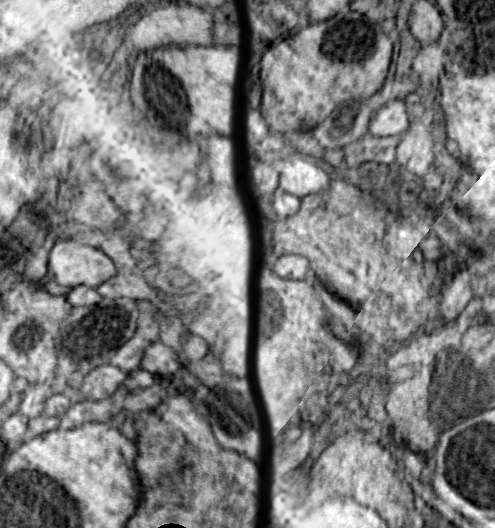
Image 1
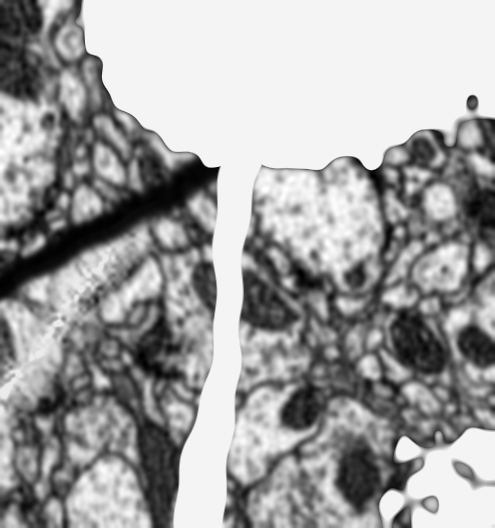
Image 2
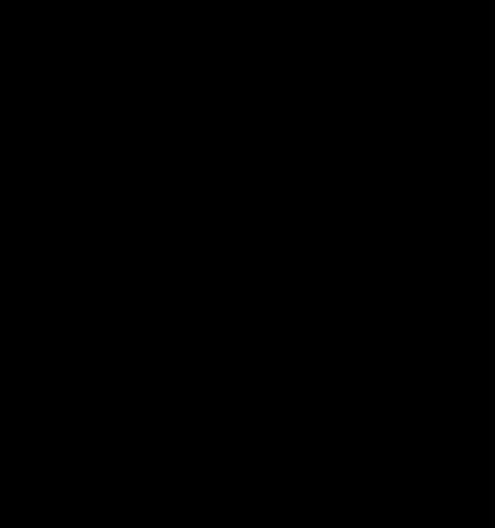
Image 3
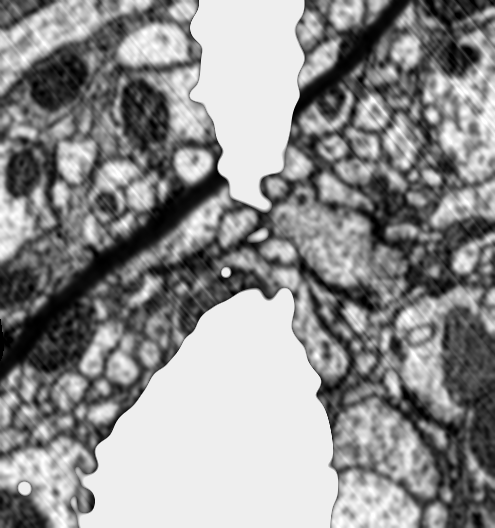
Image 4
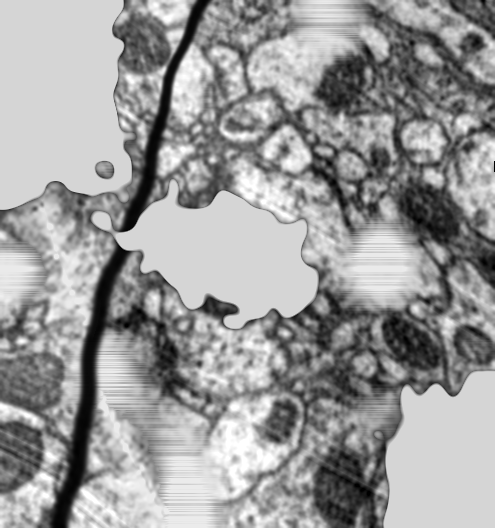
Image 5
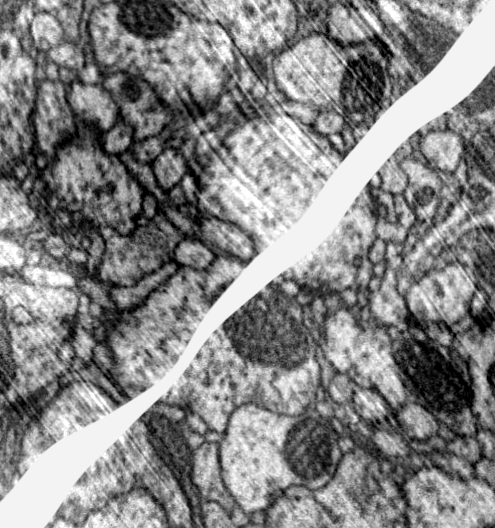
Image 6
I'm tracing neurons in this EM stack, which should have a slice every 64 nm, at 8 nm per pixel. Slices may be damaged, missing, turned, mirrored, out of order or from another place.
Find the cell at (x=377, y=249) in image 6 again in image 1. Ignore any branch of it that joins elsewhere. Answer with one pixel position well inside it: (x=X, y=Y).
(x=148, y=231)

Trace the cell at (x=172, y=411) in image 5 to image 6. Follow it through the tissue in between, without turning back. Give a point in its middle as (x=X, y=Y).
(x=206, y=475)

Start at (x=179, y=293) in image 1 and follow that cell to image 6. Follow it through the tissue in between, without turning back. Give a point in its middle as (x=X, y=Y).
(x=287, y=182)

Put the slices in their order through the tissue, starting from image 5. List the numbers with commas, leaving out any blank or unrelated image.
5, 2, 1, 4, 6

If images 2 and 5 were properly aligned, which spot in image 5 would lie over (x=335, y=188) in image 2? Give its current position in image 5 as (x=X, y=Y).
(x=306, y=207)

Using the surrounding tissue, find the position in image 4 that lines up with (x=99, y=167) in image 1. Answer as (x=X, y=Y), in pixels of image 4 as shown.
(x=94, y=204)

